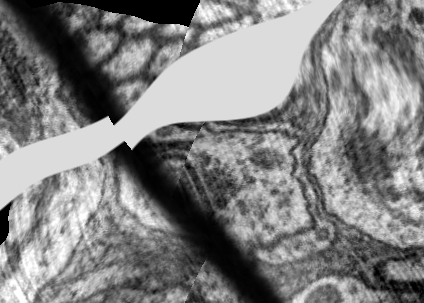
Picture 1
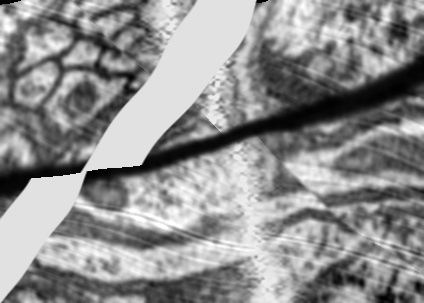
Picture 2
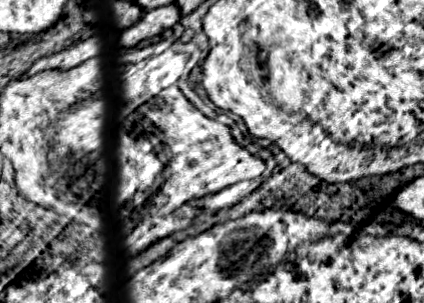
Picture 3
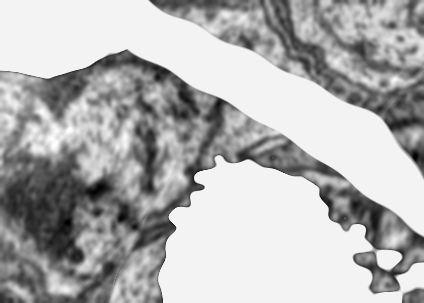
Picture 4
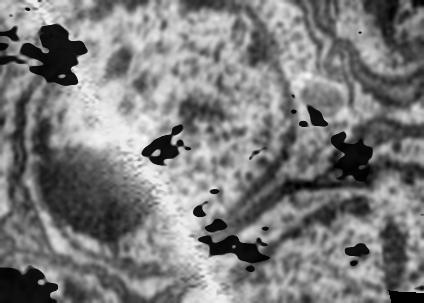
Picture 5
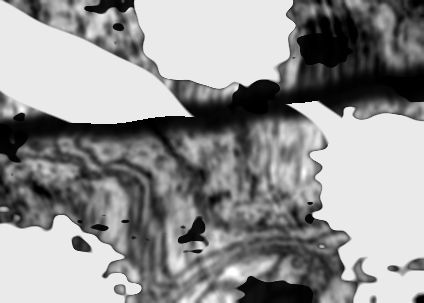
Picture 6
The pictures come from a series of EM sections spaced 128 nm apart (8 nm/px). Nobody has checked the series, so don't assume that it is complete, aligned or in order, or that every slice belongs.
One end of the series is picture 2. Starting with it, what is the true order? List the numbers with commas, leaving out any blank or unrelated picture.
2, 1, 3, 4, 6, 5

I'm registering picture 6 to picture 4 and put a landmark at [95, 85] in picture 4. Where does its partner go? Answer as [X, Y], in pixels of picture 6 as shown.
[296, 184]

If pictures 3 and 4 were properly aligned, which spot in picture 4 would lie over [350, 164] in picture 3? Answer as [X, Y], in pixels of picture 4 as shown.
[391, 91]

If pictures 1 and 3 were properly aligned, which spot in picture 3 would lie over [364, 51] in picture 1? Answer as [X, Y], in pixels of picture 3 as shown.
[259, 4]

